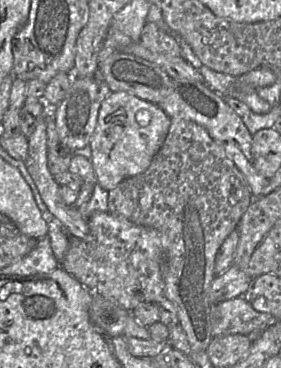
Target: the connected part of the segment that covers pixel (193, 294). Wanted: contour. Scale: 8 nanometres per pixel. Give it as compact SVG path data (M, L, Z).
M180 118L170 121L167 136L147 170L125 179L108 192L108 212L159 233L164 250L164 296L174 306L192 350L200 352L207 350L212 339L211 307L216 304L210 303L209 291L215 277L216 254L226 237L237 228L253 195L244 175L204 127Z

